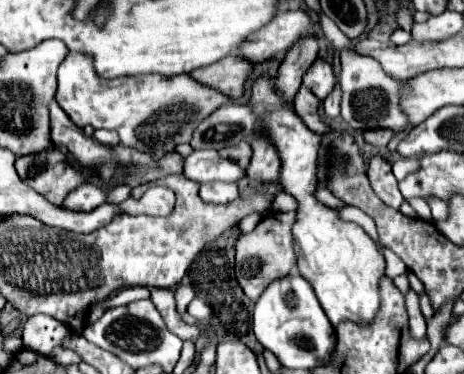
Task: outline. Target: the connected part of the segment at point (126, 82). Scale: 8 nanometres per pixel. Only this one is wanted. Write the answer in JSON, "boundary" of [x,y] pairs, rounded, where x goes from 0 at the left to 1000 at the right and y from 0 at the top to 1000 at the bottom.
{"boundary":[[[149,144],[127,176],[123,214],[127,235],[119,267],[136,289],[136,299],[157,321],[157,332],[166,332],[170,342],[196,332],[200,342],[252,348],[265,390],[287,390],[304,406],[343,406],[343,412],[373,406],[377,385],[407,380],[425,332],[438,326],[455,299],[463,299],[476,278],[494,267],[476,246],[420,219],[407,198],[386,198],[386,203],[304,198],[304,203],[265,203],[248,214],[226,214],[213,209],[209,193],[200,187],[200,160],[179,144]]]}

